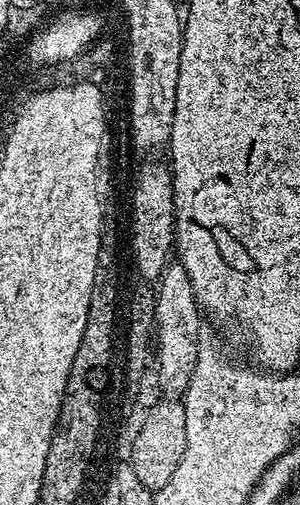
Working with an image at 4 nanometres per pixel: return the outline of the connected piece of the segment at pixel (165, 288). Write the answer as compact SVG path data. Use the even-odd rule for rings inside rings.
M179 262L166 264L156 288L157 296L152 301L152 313L153 323L156 324L158 382L166 394L183 394L191 382L191 374L195 374L197 351L203 339L203 313L195 298L195 290L191 290L191 278L187 278L187 270L183 270Z

